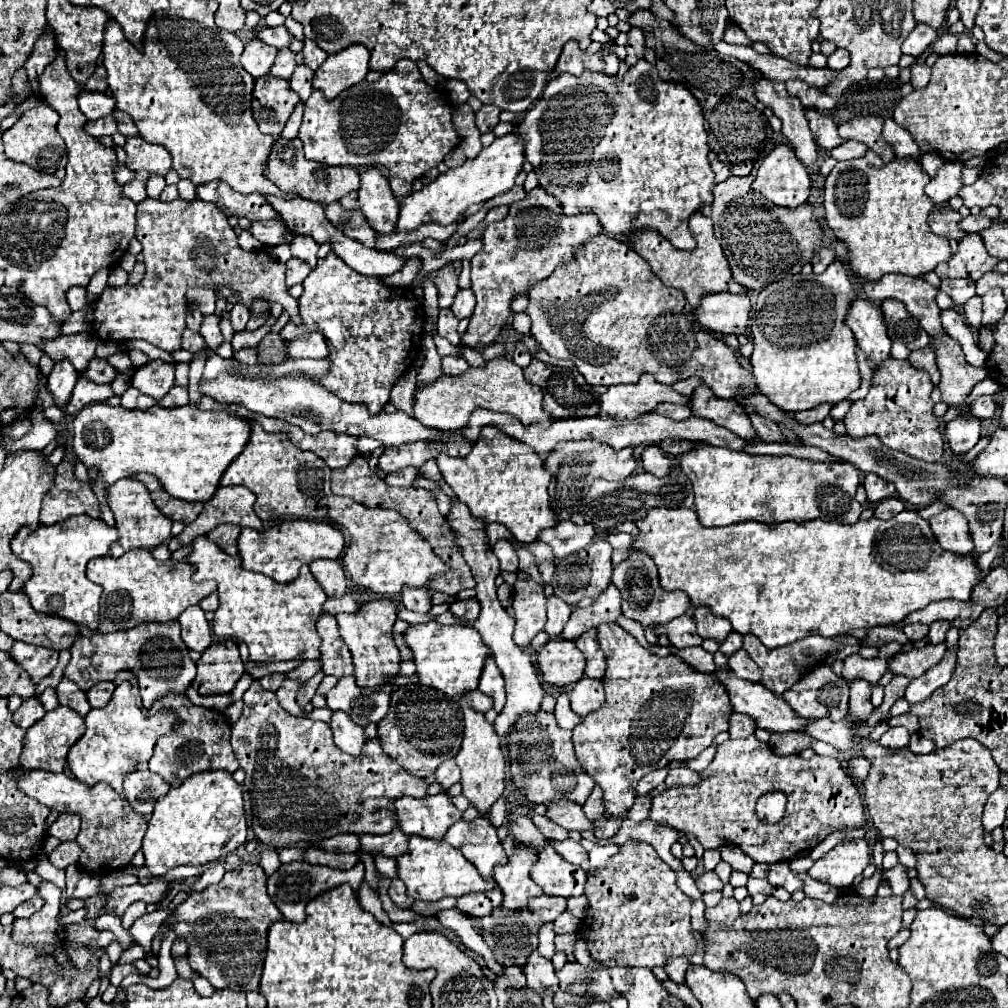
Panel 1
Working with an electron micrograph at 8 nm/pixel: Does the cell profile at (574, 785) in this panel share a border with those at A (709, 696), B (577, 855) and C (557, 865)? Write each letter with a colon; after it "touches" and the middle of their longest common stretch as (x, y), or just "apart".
A: touches (579, 760)
B: apart
C: apart

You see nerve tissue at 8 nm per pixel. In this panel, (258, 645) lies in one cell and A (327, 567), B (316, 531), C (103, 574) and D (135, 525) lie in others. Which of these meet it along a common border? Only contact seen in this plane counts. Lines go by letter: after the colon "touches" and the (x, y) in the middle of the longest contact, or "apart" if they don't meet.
A: touches (317, 582)
B: touches (269, 576)
C: touches (203, 580)
D: apart

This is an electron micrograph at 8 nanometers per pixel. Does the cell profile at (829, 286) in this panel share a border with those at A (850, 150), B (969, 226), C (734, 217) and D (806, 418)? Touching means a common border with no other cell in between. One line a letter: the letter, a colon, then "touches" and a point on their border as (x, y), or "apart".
A: apart
B: apart
C: touches (776, 281)
D: touches (815, 407)

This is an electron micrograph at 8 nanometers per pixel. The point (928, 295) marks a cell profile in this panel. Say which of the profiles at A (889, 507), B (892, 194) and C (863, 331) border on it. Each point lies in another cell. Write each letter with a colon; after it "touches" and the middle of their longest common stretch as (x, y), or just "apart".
A: apart
B: touches (887, 275)
C: touches (870, 299)

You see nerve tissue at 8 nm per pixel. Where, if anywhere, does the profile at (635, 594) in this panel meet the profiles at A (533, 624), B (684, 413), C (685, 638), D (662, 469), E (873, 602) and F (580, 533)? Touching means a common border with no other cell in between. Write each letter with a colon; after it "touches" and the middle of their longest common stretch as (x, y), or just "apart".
A: apart
B: apart
C: touches (672, 619)
D: apart
E: touches (658, 579)
F: apart

